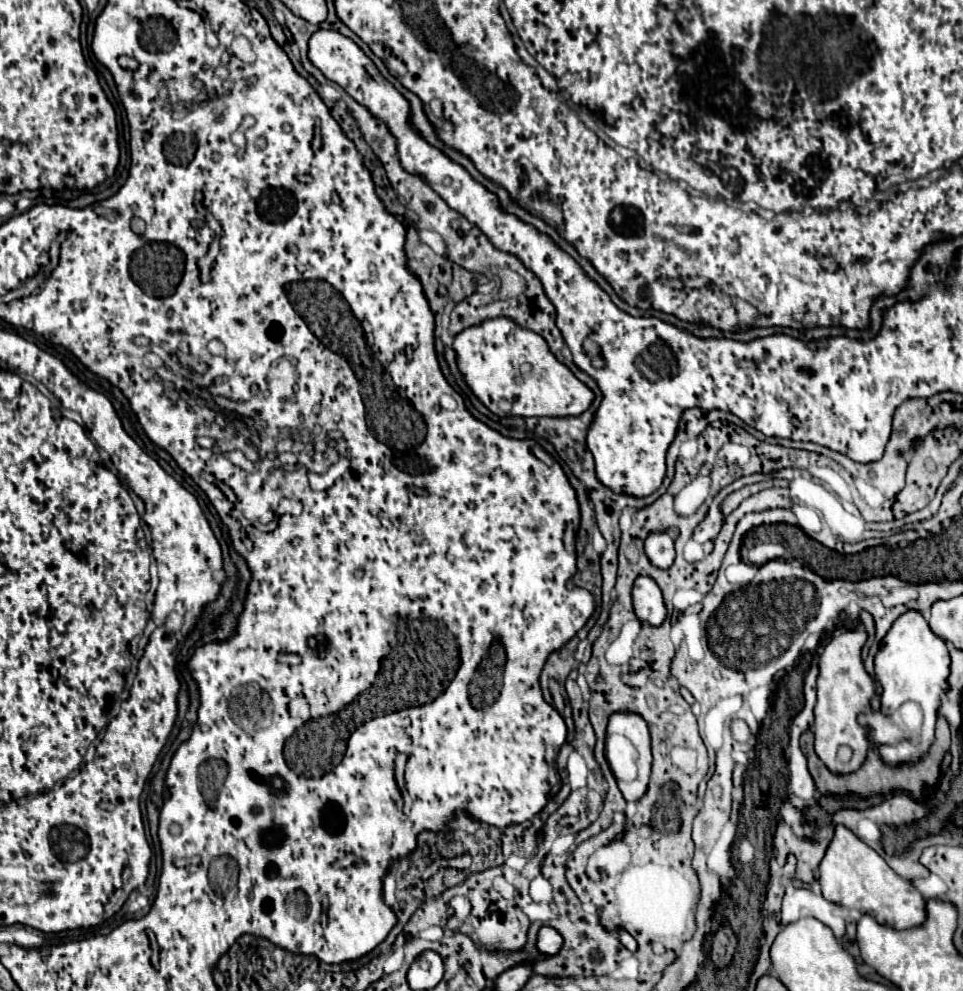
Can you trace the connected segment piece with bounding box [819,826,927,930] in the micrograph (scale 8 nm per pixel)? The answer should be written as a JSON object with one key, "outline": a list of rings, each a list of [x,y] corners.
{"outline":[[[845,826],[835,828],[829,850],[819,864],[819,884],[823,896],[829,902],[867,914],[879,924],[891,926],[895,930],[921,926],[927,918],[925,898],[917,892],[917,888],[911,882],[903,880],[899,874],[895,874],[875,850],[871,850]]]}

